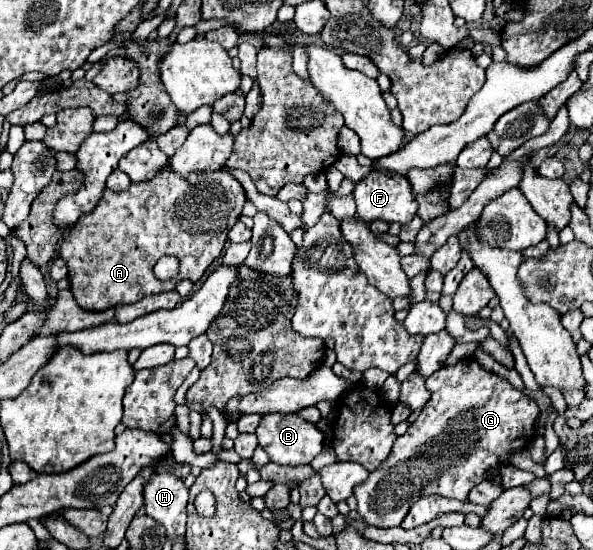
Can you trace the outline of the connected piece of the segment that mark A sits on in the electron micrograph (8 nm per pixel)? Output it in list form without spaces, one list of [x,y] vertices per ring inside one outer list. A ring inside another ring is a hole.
[[[166,164],[156,174],[156,178],[148,182],[130,184],[126,192],[112,192],[106,188],[96,210],[82,216],[58,248],[58,258],[62,258],[67,264],[70,289],[78,306],[88,312],[102,312],[118,304],[138,302],[150,294],[174,290],[176,282],[180,280],[198,282],[208,266],[220,256],[228,238],[228,230],[240,218],[244,202],[244,190],[242,186],[238,186],[238,180],[230,172],[216,170],[178,176],[178,172],[170,170],[170,164]],[[184,228],[200,228],[202,232],[190,234]],[[162,256],[176,256],[180,262],[178,274],[174,274],[170,280],[158,280],[152,274],[152,266]]]

